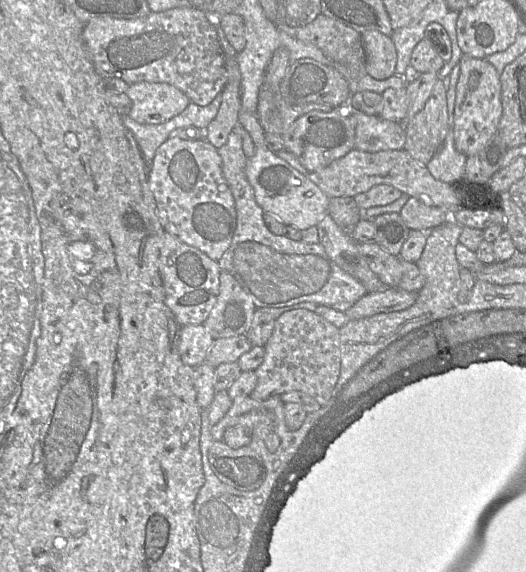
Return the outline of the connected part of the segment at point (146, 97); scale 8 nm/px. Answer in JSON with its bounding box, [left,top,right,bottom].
[125,82,190,124]

